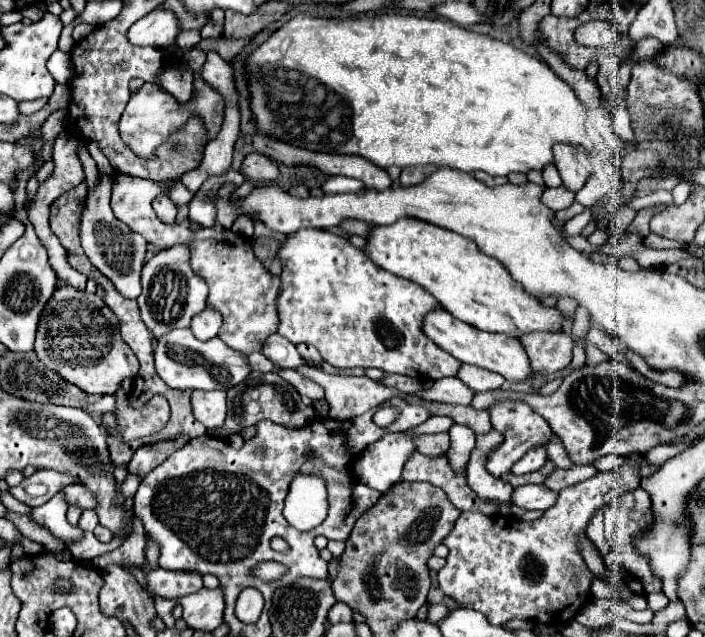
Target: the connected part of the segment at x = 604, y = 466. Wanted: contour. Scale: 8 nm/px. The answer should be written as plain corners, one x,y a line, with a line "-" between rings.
606,456
606,458
598,458
598,462
594,464
598,472
610,472
610,470
618,470
622,466
624,458
618,456

